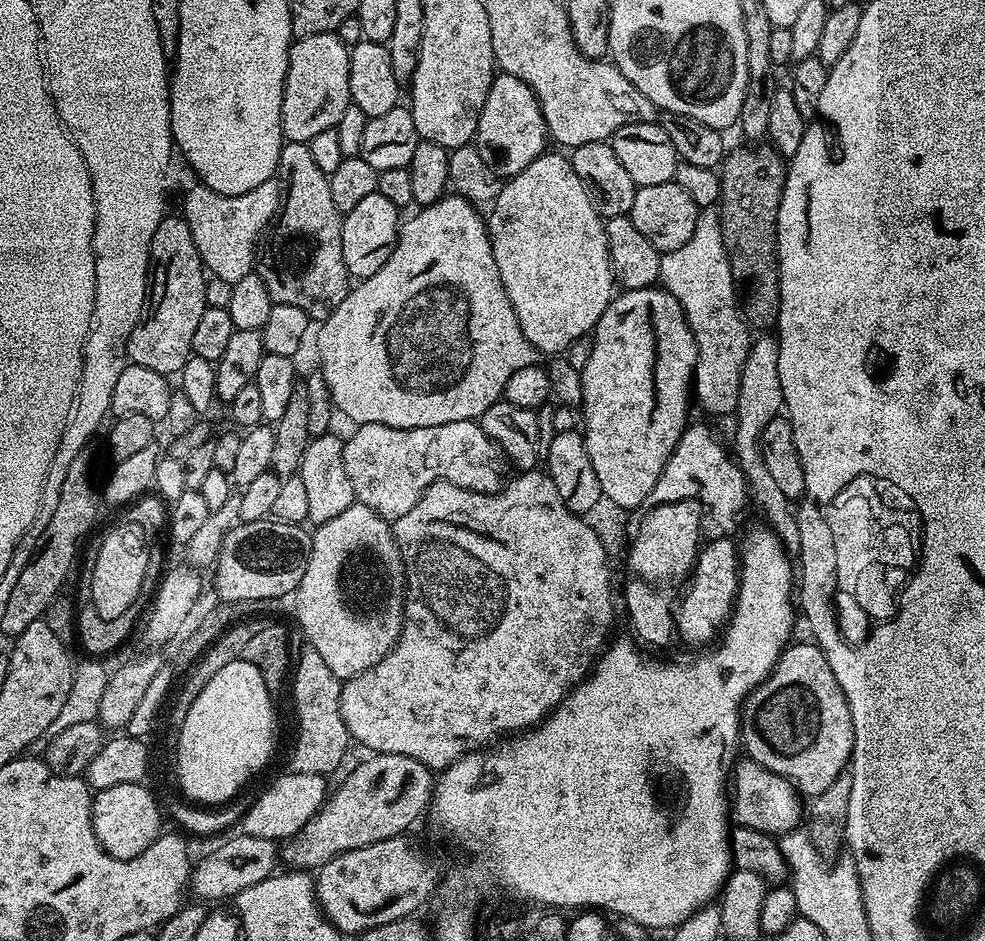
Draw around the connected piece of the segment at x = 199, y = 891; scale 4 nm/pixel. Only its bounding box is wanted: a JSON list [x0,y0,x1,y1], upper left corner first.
[190,834,278,902]

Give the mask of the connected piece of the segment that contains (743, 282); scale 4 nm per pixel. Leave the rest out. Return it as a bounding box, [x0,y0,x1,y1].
[718,146,786,330]

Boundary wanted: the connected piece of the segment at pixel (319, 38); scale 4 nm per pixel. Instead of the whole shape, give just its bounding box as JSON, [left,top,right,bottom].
[278,32,352,144]

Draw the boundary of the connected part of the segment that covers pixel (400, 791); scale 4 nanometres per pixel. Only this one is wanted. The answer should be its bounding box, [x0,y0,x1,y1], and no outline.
[282,752,434,870]

